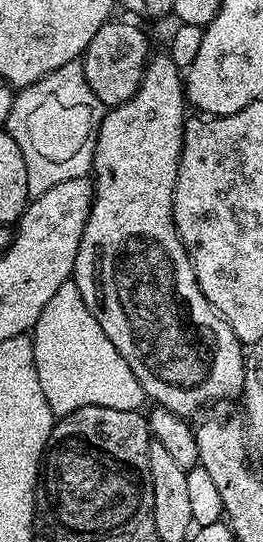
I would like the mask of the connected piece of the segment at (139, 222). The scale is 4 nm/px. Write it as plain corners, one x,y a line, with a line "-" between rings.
163,51
150,58
147,69
143,72
143,81
139,89
125,103
108,108
103,115
103,123
99,128
97,143
95,144
95,163
93,166
93,177
97,182
95,202
91,204
91,214
87,220
87,226
81,239
81,247
77,251
75,260
75,272
73,280
75,286
81,291
81,299
85,299
85,307
91,309
91,314
101,323
101,331
109,335
109,343
117,347
119,354
129,363
133,375
141,383
144,394
155,400
156,406
173,411
178,417
190,418
190,413
198,411
202,405
211,405
214,401
227,401
230,397
238,398
243,391
243,380
245,379
245,346
237,339
233,327
222,317
209,303
209,299
201,291
199,280
195,274
193,263
187,254
187,248
177,235
177,227
173,219
173,203
175,202
175,184
179,174
179,157
183,153
183,126
185,124
185,81
181,71
173,63
170,52

